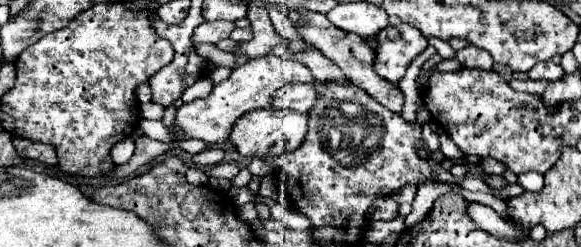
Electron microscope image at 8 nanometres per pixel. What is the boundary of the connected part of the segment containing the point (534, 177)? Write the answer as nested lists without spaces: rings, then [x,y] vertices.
[[[526,172],[526,174],[520,174],[518,176],[518,182],[530,190],[530,192],[538,192],[542,188],[542,174],[538,172]]]

